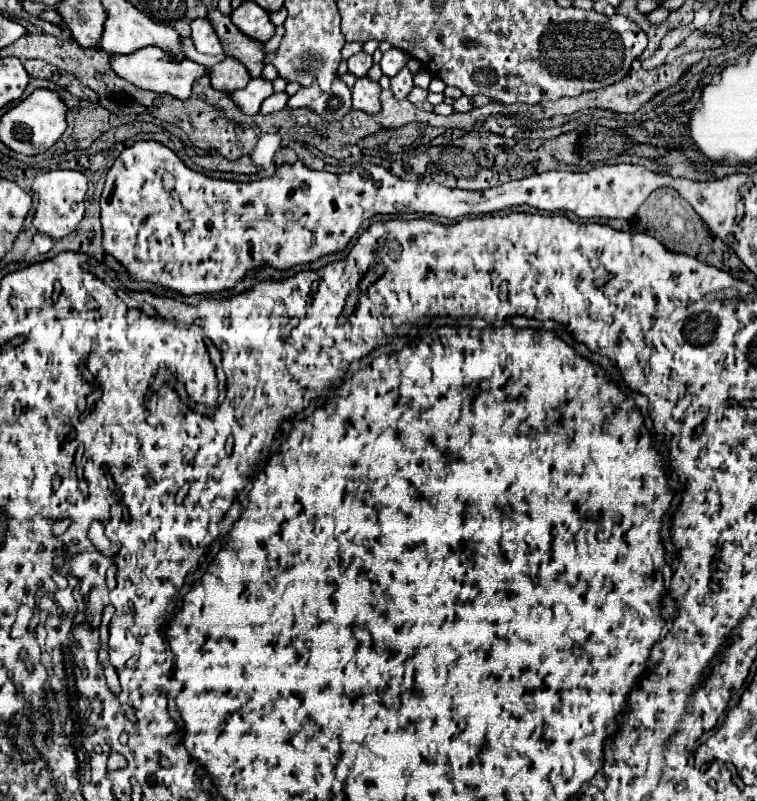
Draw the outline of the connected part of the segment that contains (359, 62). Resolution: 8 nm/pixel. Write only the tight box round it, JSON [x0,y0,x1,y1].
[348,52,372,78]

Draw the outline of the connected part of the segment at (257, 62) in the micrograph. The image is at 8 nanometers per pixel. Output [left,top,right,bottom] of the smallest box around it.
[208,8,264,78]

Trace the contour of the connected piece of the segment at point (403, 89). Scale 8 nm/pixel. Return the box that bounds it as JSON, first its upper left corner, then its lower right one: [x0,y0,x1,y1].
[390,66,414,100]

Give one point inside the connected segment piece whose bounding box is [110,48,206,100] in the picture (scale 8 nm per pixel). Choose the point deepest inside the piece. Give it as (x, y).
(146, 69)

